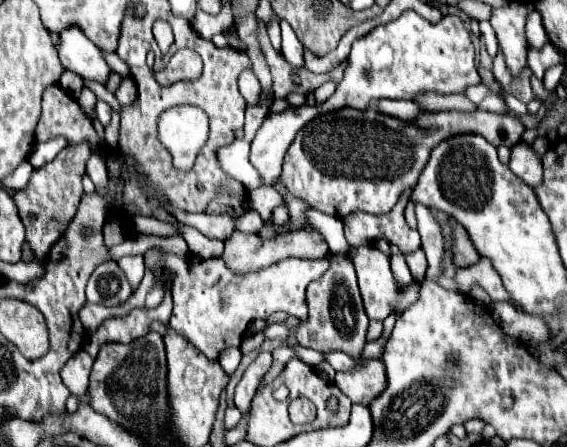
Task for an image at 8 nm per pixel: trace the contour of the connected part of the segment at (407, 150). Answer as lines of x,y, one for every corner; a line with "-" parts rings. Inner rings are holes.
344,107
314,119
296,133
296,139
284,157
282,181
292,195
328,215
344,217
350,211
366,211
374,215
388,213
396,203
396,197
400,197
404,189
416,185
430,149
448,137
462,133
482,135
494,147
512,147
524,133
524,123
514,115
490,111
438,111
424,113
416,121
398,127
396,117
382,115
374,107
364,111

